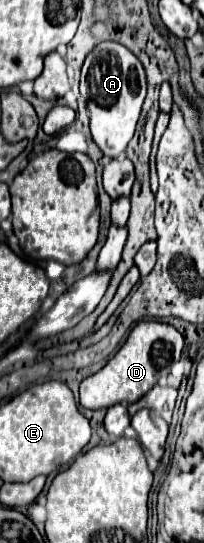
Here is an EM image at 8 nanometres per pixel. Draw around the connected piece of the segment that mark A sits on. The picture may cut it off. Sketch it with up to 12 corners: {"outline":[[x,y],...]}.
{"outline":[[99,42],[81,68],[91,134],[121,158],[147,94],[137,56]]}

